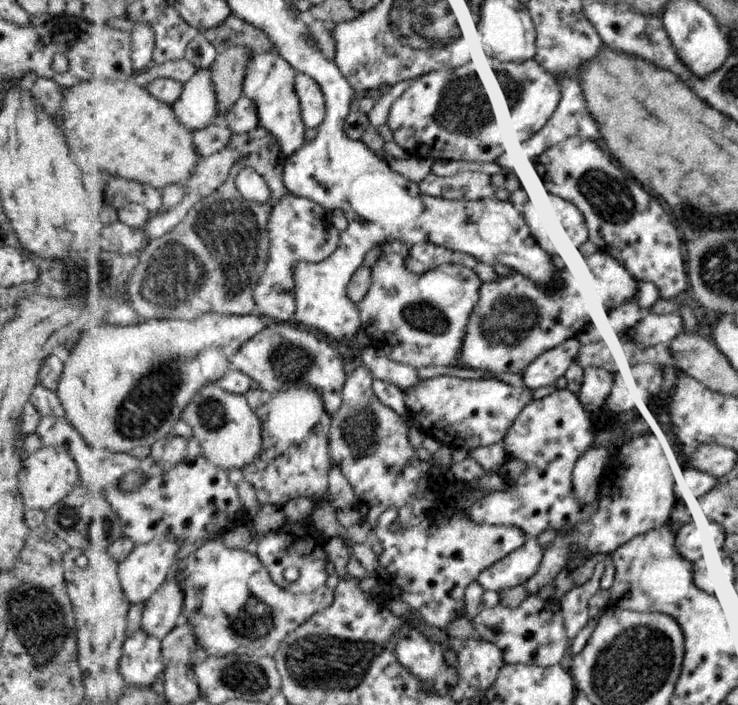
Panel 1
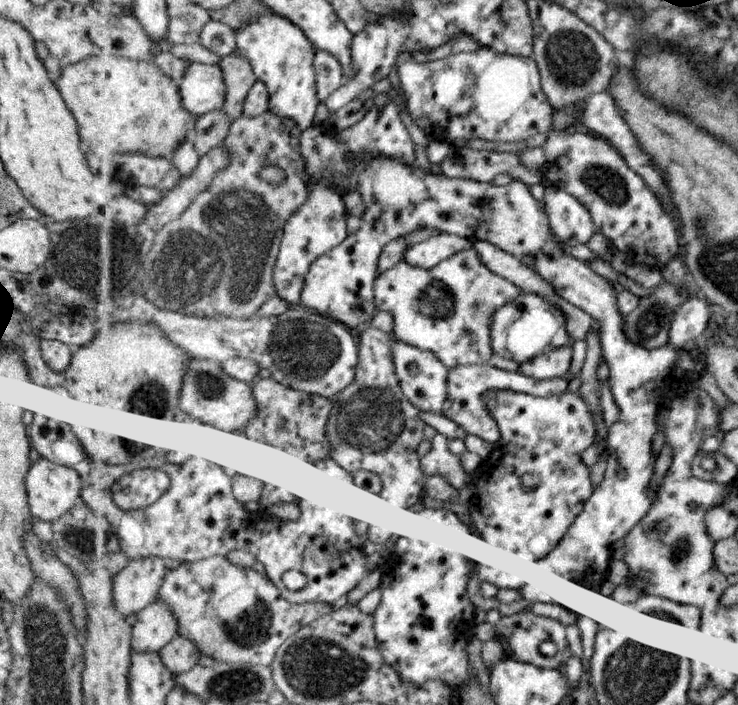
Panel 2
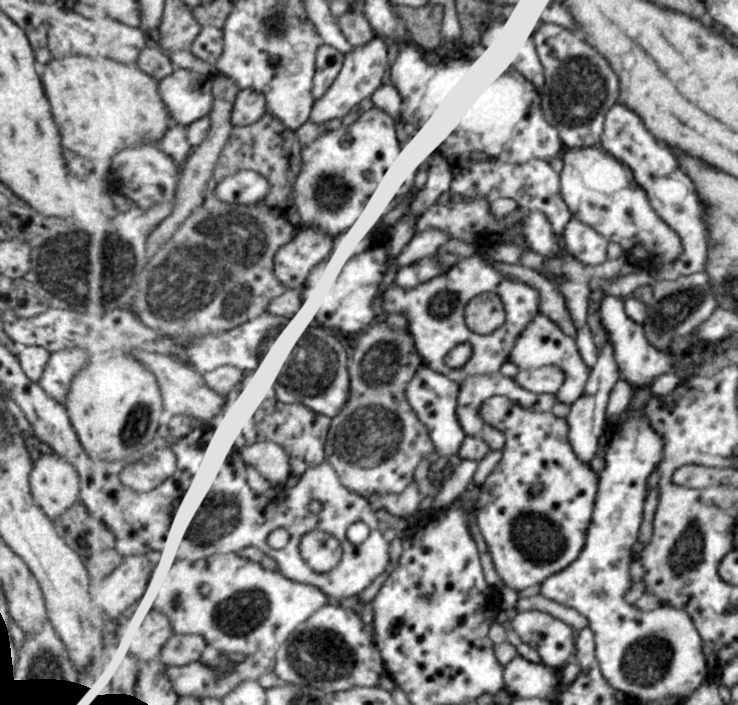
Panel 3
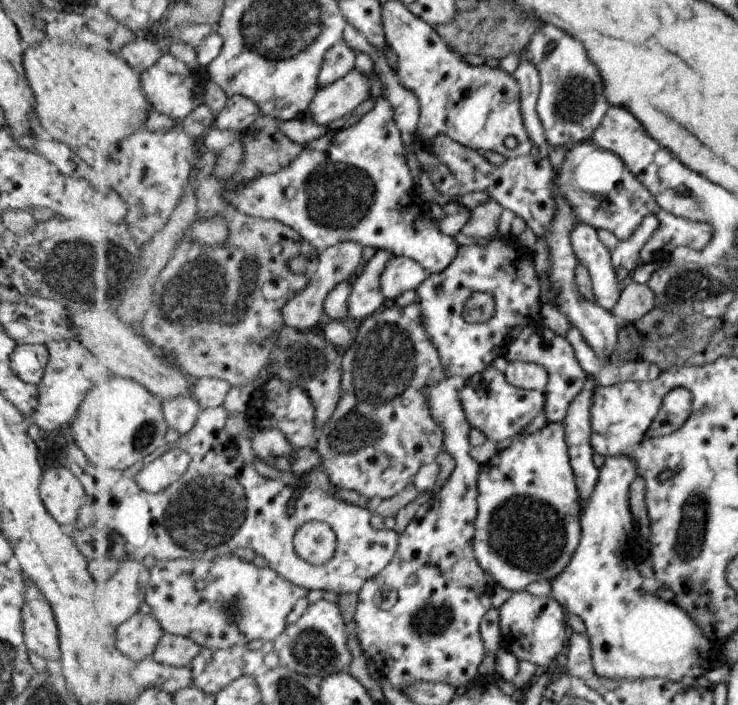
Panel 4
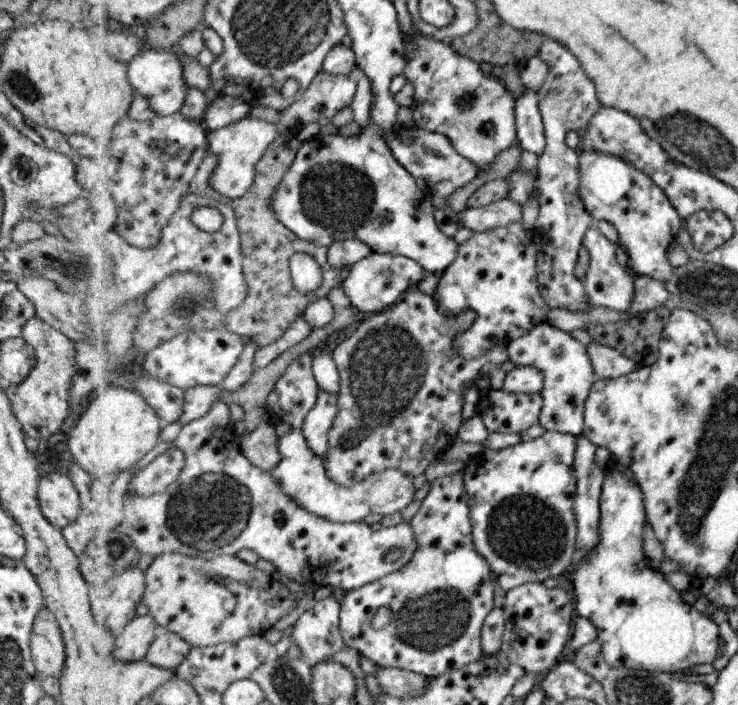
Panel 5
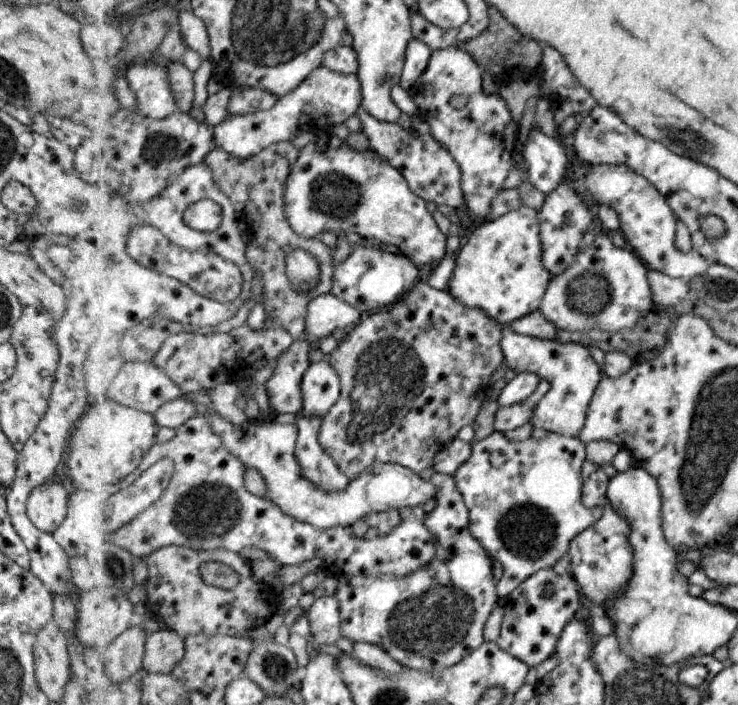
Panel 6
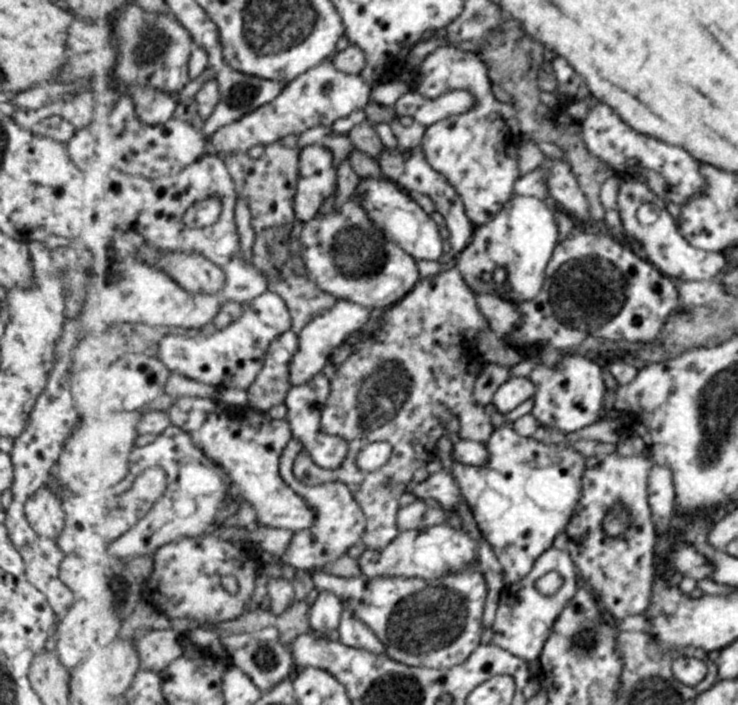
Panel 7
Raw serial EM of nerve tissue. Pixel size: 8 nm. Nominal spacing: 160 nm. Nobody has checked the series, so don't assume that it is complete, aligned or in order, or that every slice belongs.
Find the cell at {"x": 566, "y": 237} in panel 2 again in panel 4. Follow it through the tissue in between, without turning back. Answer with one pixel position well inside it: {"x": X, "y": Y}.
{"x": 591, "y": 251}

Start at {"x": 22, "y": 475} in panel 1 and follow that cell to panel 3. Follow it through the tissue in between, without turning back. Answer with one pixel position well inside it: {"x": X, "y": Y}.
{"x": 52, "y": 481}

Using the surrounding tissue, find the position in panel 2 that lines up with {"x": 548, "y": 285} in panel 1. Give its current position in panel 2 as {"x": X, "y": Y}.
{"x": 558, "y": 273}

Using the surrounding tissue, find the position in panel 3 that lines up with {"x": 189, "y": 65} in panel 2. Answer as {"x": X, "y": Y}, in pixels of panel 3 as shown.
{"x": 184, "y": 76}

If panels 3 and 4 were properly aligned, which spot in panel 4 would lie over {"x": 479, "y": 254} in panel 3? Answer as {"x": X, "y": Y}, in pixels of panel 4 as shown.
{"x": 472, "y": 249}

